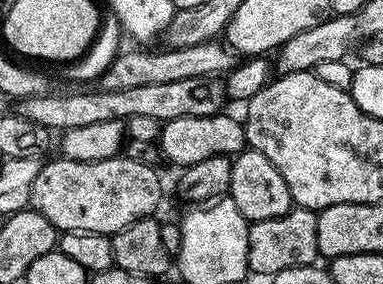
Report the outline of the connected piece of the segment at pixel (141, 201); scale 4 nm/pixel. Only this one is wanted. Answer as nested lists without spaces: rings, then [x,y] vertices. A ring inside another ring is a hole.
[[[124,157],[94,163],[56,158],[42,162],[39,177],[35,177],[31,207],[32,210],[43,213],[43,217],[47,217],[47,221],[51,221],[51,225],[55,225],[58,232],[86,231],[111,237],[115,232],[127,229],[135,221],[150,218],[154,214],[153,210],[161,203],[161,179],[157,176],[159,171],[156,167],[148,167]]]

